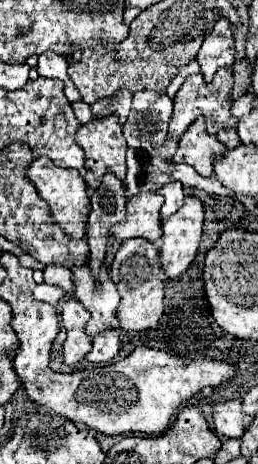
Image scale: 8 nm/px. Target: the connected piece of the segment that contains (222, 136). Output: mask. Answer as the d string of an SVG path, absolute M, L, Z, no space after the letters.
M224 129L218 133L218 141L226 147L226 149L234 149L240 145L240 139L238 139L238 133L236 129Z

